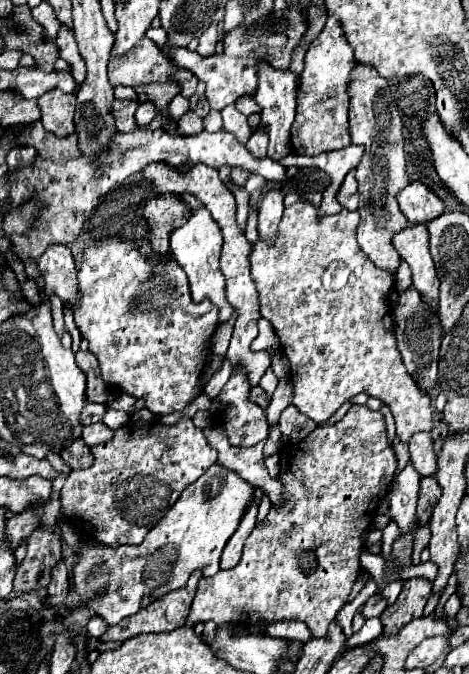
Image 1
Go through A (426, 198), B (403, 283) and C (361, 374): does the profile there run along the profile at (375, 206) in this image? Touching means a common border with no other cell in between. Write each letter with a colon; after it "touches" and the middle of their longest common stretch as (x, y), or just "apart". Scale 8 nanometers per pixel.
A: touches (398, 203)
B: touches (398, 269)
C: touches (365, 253)

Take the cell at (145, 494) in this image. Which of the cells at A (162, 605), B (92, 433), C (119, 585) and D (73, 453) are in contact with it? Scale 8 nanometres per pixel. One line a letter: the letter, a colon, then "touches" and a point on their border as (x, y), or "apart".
A: apart
B: touches (104, 441)
C: touches (157, 522)
D: touches (90, 465)

